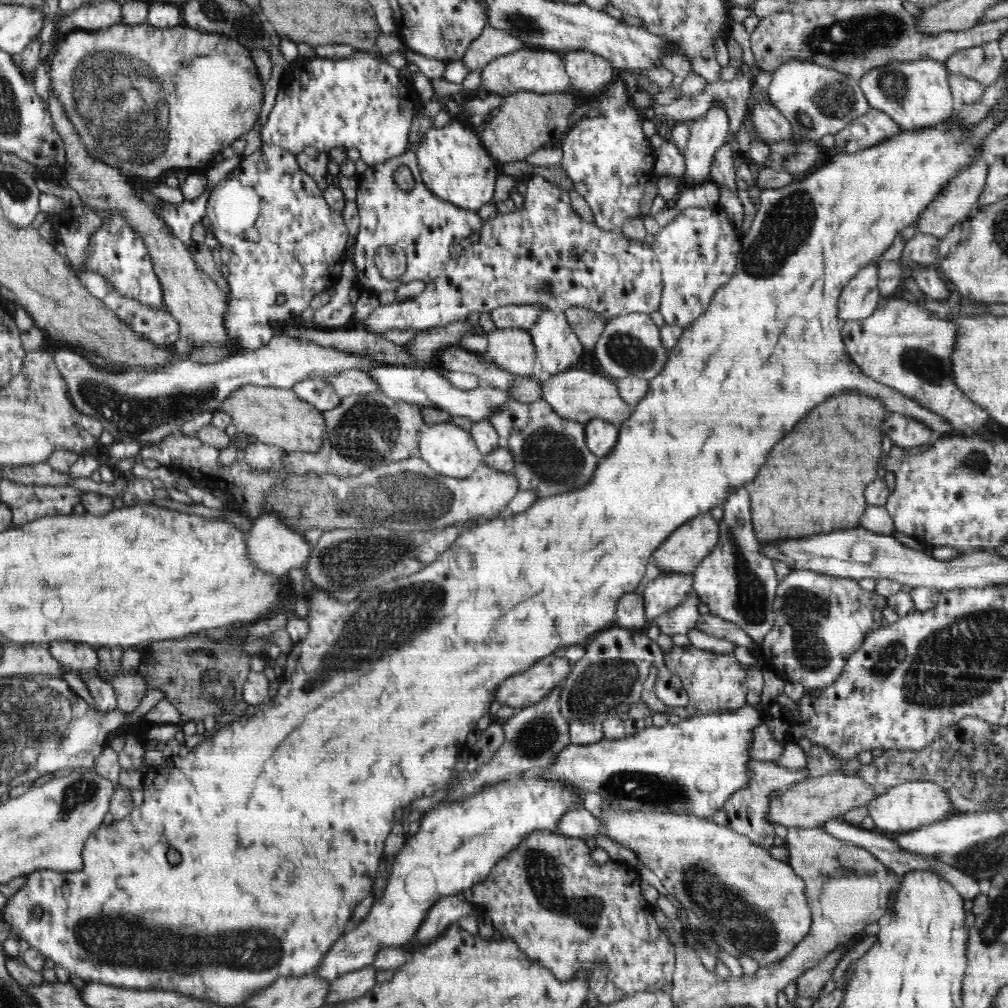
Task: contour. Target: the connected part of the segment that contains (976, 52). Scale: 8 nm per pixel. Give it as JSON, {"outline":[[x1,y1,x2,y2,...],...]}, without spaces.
{"outline":[[992,41,982,46,960,49,944,63,950,74,964,75,988,86,1001,73,1004,55,999,41]]}

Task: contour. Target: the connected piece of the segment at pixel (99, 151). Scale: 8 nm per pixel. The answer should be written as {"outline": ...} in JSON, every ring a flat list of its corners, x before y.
{"outline":[[148,22,137,25,116,23,100,30,74,30,70,34,64,31,64,36,60,36,52,45,46,63,52,94,62,104,62,110,65,111,66,117,72,122,72,126,76,129,76,134,81,138,82,145,86,147,85,150,87,150,89,156,94,156,97,161,112,166,125,177,135,176,155,179,162,176,164,172,170,174,172,172,195,172,207,169,214,164,216,154,220,154,221,150,244,137,261,118,264,84,262,84,260,75,256,72,256,65,252,62,250,50,228,35,204,33,186,25,161,29,150,25]]}

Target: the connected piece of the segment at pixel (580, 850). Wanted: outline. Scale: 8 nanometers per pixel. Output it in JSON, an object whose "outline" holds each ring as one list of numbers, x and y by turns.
{"outline":[[534,832,482,882,472,885,472,904,480,914,490,917,496,935,512,940,524,956,544,965,554,977,574,980,583,972,587,994,594,992,602,1005,636,992,661,990,675,973,675,950,653,917,653,906,641,896,640,873,618,861,609,860,600,866,590,857,591,851,584,839]]}

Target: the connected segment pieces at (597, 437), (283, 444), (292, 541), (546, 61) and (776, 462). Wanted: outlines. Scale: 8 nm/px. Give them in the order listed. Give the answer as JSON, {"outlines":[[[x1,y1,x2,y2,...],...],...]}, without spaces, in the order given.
{"outlines":[[[602,419,592,420,585,425,587,447,598,459,610,454,619,440,619,427]],[[247,385,225,398,220,410,229,414,237,432,288,452,315,453,321,447,322,436,327,432,323,411,296,396,292,389]],[[263,514,253,521,249,534,246,534,244,540,248,538,245,544,244,556,252,564,253,568,257,568,261,574,272,575,277,578,287,576,290,568,302,568,310,558,311,548,305,538,300,534,292,534,288,530,288,525,280,524,274,516]],[[521,48,510,54,493,58,482,69,480,88,489,94,503,95,505,98,518,91,550,94,572,89,563,55,560,52,538,48]],[[860,391,836,393,815,406,814,410,810,410,796,424,796,428,788,434,788,438,782,438,772,448,772,454,768,454,770,458,766,460,764,466,761,466,756,478,746,484,751,498,750,514,753,532,756,533,756,538,761,545,770,546,770,544,776,544,772,540,788,538,788,536,802,538,802,536,823,535,839,529,860,527,860,516,864,512,864,506,867,506,864,488,866,488,866,484,870,484,877,478,877,458,881,454,882,436,885,433,884,418,887,412,887,408,884,408,878,397,871,397]]]}

